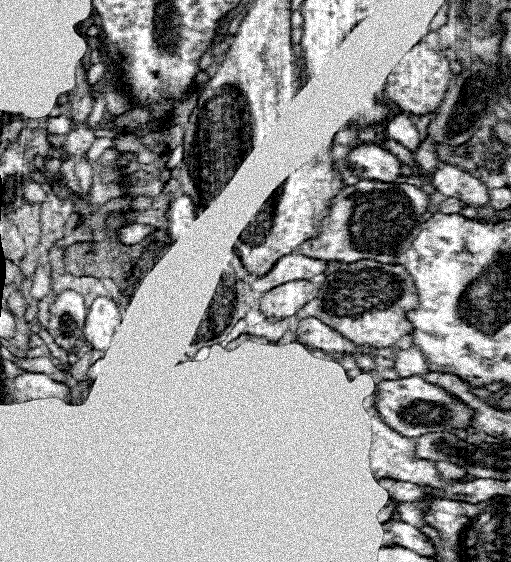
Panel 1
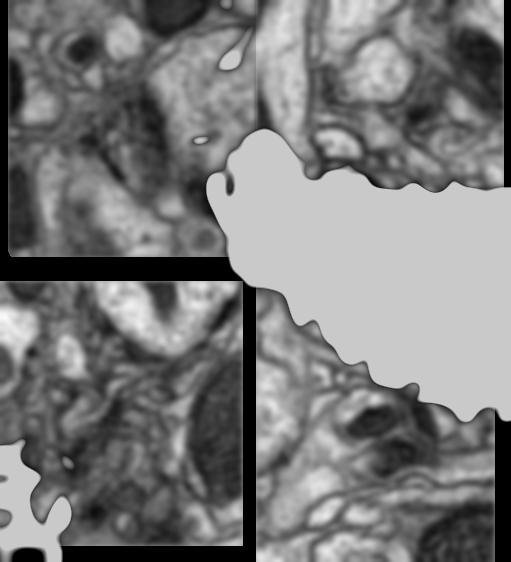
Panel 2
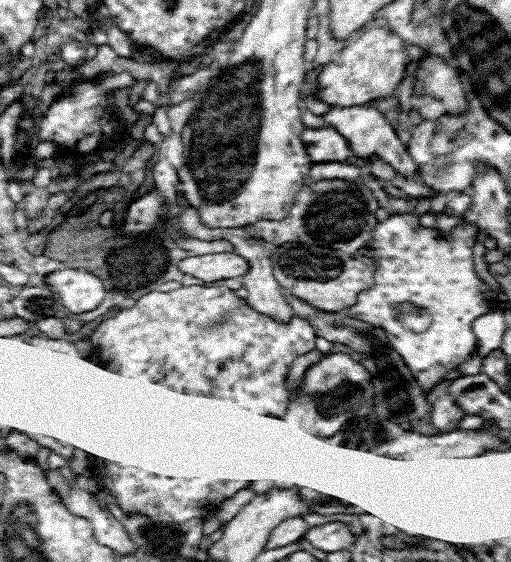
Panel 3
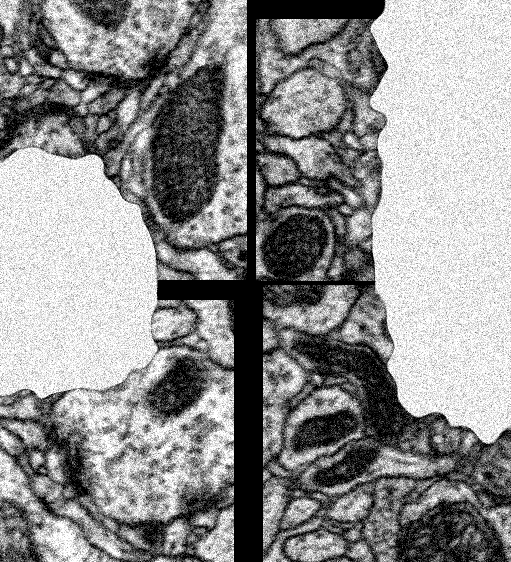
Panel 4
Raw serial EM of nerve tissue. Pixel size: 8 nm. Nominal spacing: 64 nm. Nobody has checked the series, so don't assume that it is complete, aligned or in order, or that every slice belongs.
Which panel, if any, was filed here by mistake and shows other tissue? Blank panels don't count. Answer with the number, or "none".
none

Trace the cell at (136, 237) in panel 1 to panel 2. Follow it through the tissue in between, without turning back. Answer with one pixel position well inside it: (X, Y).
(123, 521)

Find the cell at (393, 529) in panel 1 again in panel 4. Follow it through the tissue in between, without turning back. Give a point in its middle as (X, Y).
(311, 548)

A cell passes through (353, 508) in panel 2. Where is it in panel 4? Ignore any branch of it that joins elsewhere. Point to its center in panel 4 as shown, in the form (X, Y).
(352, 507)

